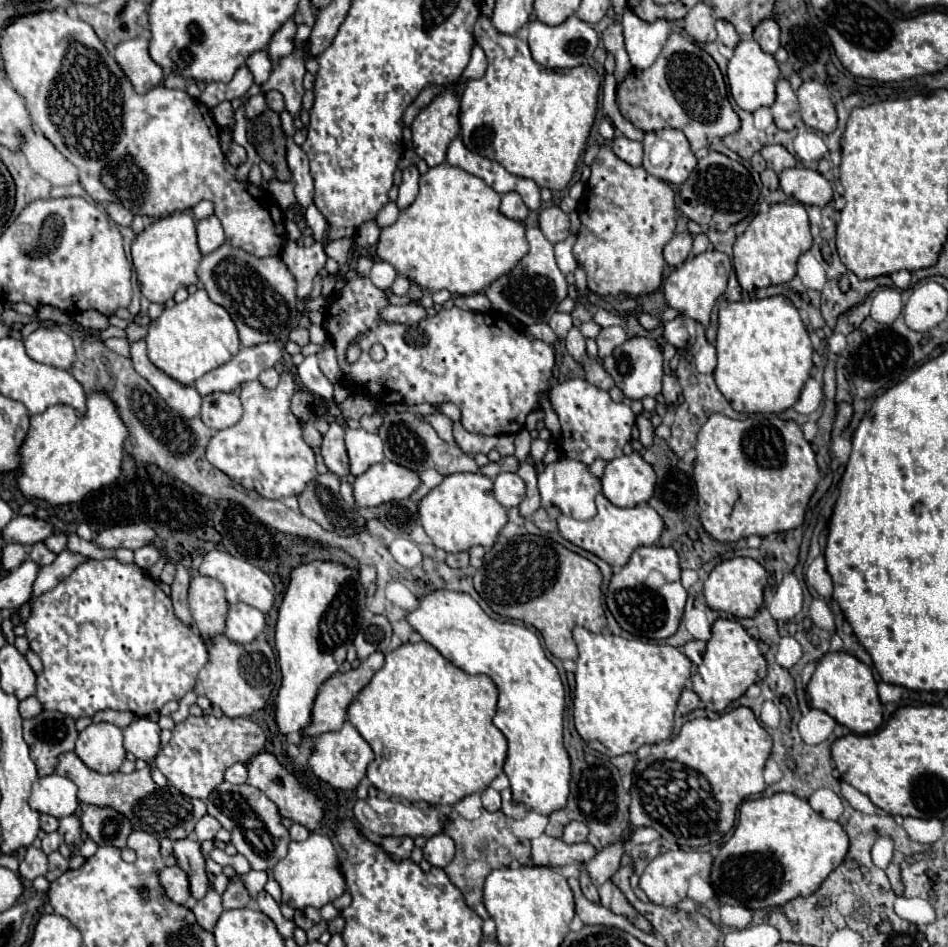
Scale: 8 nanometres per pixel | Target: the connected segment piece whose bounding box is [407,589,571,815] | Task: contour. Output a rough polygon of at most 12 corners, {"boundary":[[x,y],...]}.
{"boundary":[[435,589],[409,625],[499,689],[513,799],[565,807],[565,691],[539,637]]}

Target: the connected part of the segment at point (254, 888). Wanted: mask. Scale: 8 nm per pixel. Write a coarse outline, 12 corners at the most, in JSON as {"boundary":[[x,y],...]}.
{"boundary":[[249,871],[229,881],[243,881],[251,901],[265,889],[267,873]]}

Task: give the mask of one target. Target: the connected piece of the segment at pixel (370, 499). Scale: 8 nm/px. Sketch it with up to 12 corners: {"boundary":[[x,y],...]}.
{"boundary":[[381,461],[355,479],[357,505],[409,499],[417,471]]}

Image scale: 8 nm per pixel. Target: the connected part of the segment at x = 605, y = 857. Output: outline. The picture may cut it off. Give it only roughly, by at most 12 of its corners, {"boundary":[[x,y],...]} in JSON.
{"boundary":[[625,841],[599,851],[585,865],[595,887],[619,869]]}

